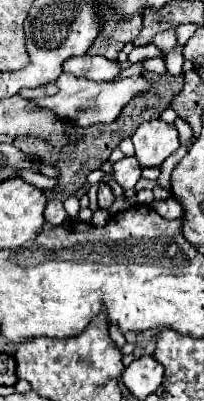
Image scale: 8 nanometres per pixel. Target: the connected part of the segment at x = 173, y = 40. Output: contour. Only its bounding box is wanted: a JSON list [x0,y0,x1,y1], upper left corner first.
[153,29,177,53]

